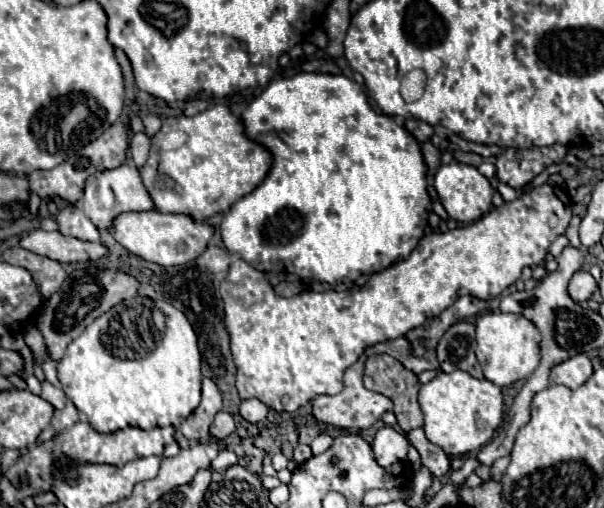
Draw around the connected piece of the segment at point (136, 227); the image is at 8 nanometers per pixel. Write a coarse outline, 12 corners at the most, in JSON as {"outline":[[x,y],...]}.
{"outline":[[123,212],[113,238],[161,266],[187,264],[213,228],[185,214]]}

